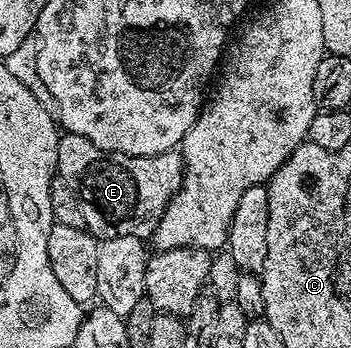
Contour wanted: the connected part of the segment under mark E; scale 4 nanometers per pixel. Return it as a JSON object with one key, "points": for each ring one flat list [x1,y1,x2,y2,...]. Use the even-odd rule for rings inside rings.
{"points":[[64,132,59,138,55,167,58,176,63,177,81,199,85,228,99,241,113,239,117,235,150,238,171,198,183,186,182,152,130,157,105,151,89,143,89,139,69,132]]}

